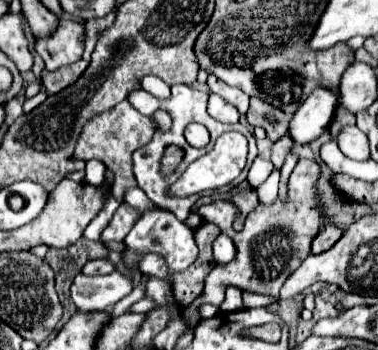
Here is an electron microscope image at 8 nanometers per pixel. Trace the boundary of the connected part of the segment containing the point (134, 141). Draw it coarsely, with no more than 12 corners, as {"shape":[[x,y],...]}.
{"shape":[[129,101],[91,117],[75,157],[115,173],[113,195],[135,187],[131,153],[157,121]]}

